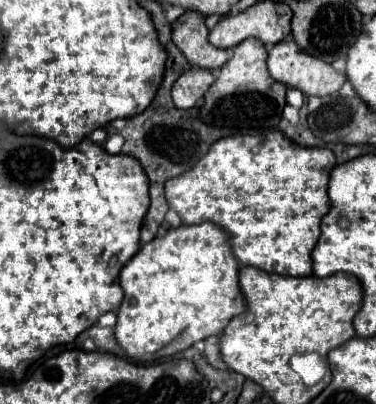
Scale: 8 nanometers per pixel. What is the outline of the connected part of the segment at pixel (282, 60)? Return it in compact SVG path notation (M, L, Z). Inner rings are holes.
M292 39L280 41L268 51L268 71L276 81L280 81L280 83L284 83L288 87L300 89L304 95L318 95L318 97L332 95L332 93L338 93L340 87L346 83L344 73L338 73L330 63L308 55Z

